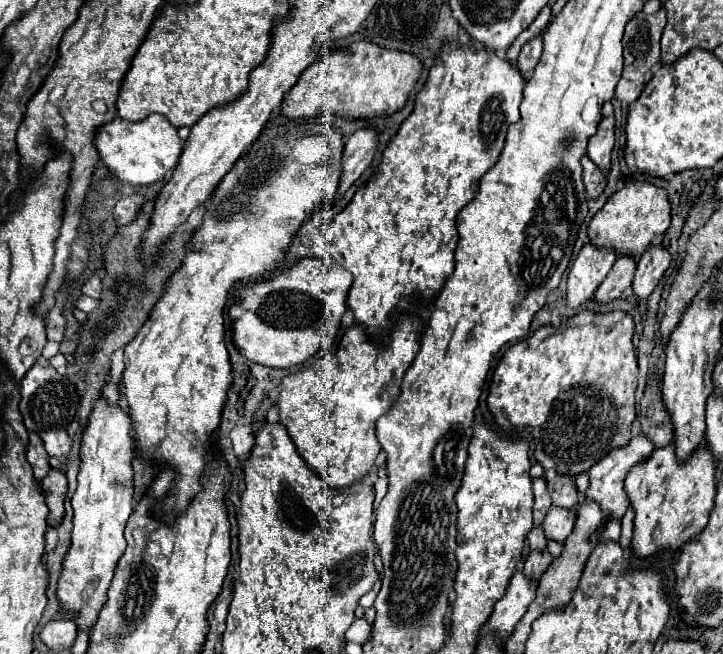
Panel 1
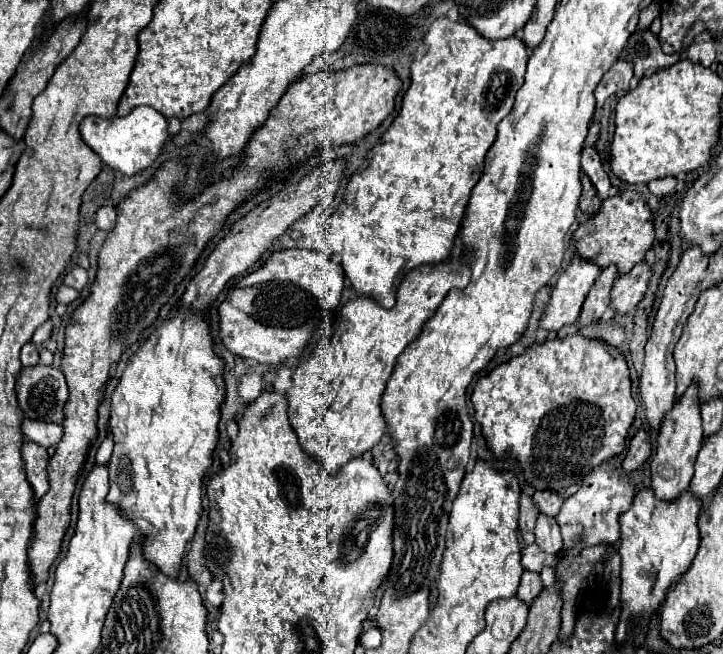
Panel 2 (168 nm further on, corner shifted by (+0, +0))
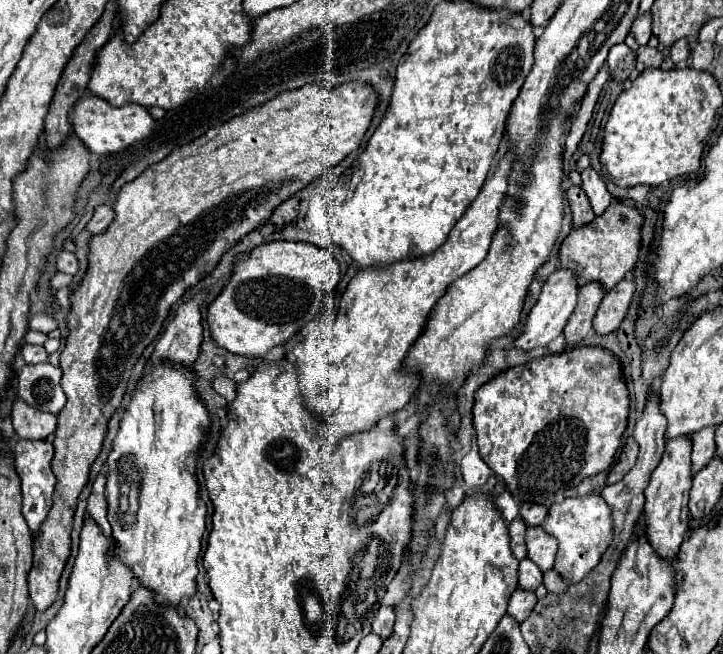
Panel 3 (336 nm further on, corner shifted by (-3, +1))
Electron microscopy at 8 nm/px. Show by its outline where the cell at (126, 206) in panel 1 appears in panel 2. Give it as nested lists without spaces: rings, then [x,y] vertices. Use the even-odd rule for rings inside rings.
[[[99,207],[95,213],[95,225],[103,231],[111,231],[115,225],[115,207]]]

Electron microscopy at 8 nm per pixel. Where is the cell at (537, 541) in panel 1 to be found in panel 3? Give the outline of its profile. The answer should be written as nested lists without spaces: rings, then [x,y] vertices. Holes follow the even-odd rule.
[[[524,558],[520,562],[518,574],[520,574],[520,580],[518,580],[520,588],[536,590],[542,584],[542,572],[540,572],[540,568],[536,568],[536,564],[532,564],[532,560],[528,560],[528,558]]]

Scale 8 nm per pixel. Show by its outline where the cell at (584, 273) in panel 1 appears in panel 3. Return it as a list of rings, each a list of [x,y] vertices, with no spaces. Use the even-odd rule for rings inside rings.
[[[556,270],[554,274],[550,274],[546,284],[542,286],[540,298],[536,300],[534,308],[528,314],[522,334],[518,336],[514,346],[522,348],[522,350],[534,350],[540,346],[548,346],[554,338],[558,338],[564,330],[564,324],[568,322],[568,316],[572,314],[572,308],[576,308],[576,292],[580,292],[580,284],[576,284],[576,276],[572,276],[572,272]]]

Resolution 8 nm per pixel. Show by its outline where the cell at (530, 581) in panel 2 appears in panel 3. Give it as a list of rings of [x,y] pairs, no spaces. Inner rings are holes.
[[[518,588],[508,602],[508,614],[514,616],[518,622],[524,622],[528,618],[528,614],[532,612],[532,608],[536,606],[536,600],[538,598],[534,592]]]

